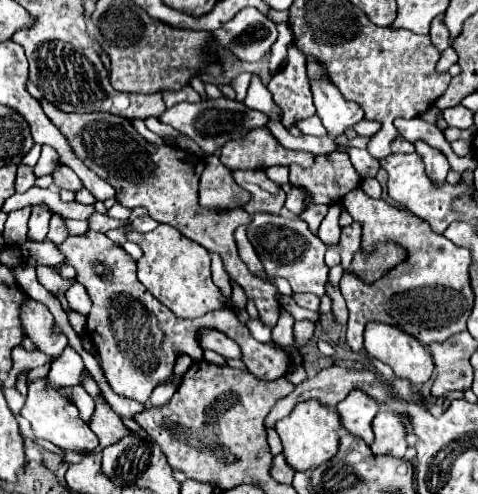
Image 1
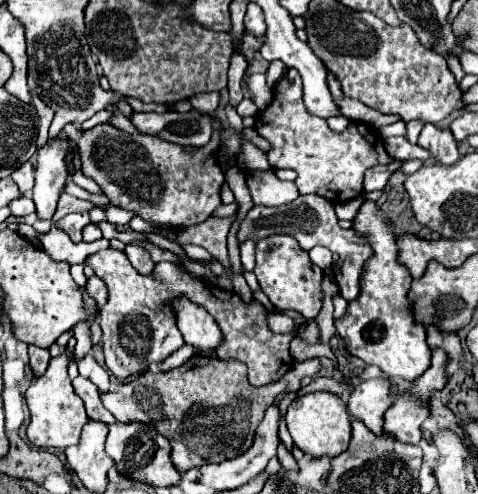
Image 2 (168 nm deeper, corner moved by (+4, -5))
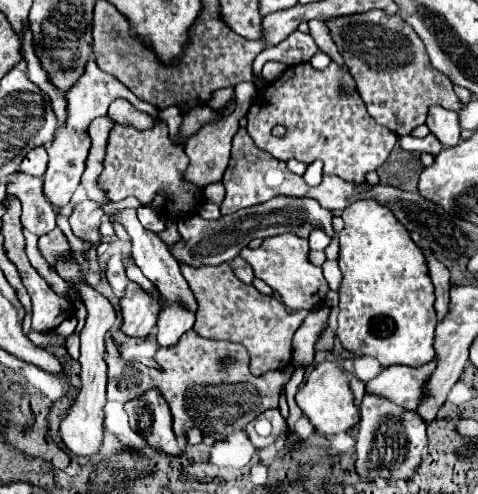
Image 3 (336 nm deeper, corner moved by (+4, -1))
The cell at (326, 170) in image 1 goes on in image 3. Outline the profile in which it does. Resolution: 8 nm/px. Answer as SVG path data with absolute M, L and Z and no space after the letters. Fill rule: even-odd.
M309 62L286 68L286 72L278 80L270 82L266 90L262 90L256 96L246 116L248 116L248 134L252 136L254 144L260 150L272 154L276 160L282 160L282 162L290 158L300 160L304 164L322 160L326 176L338 176L352 184L364 184L366 174L378 170L386 162L386 158L390 156L396 144L396 136L392 134L392 130L384 130L384 126L376 124L372 116L366 112L366 106L364 102L360 102L360 96L356 94L356 84L352 82L352 76L348 74L348 70L346 68L342 70L336 64L330 64L322 72L314 69ZM338 86L350 86L350 96L348 98L338 96ZM278 124L286 128L286 134L282 138L272 136L272 128Z

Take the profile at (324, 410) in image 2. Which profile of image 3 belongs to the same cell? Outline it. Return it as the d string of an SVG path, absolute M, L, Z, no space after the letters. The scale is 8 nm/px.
M322 362L310 372L308 380L296 394L296 404L300 406L302 414L310 420L314 430L322 436L334 436L340 432L348 432L360 420L360 412L354 406L354 396L348 386L348 376L338 364L332 364L332 362Z

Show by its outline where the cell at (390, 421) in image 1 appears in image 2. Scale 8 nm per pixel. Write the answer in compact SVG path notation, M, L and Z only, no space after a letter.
M432 348L432 366L426 370L426 374L422 374L418 380L414 380L412 388L406 390L402 396L398 396L396 402L388 408L388 412L384 416L386 434L394 434L400 442L410 442L410 444L418 444L422 440L420 426L430 416L430 398L434 396L434 392L442 390L450 380L446 368L448 368L448 354L444 354L444 350L440 350L440 348Z

